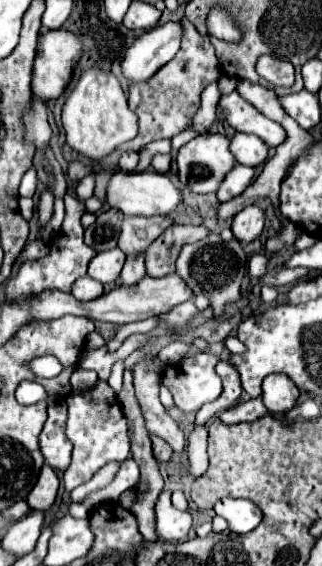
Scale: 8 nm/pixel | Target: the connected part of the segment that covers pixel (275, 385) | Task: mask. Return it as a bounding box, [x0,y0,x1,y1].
[262,373,298,413]

